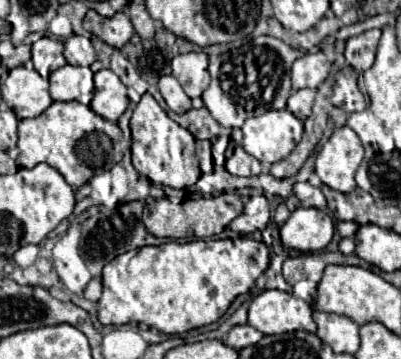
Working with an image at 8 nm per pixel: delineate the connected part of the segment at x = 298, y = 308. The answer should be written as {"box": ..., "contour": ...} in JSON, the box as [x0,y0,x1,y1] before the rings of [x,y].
{"box":[248,290,316,334],"contour":[[[264,290],[250,302],[248,324],[262,334],[284,334],[296,330],[316,332],[312,306],[280,290]]]}

